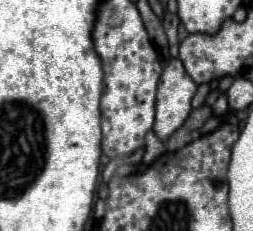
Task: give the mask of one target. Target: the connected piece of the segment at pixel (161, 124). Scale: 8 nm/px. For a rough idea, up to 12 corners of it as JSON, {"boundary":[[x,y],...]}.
{"boundary":[[165,66],[153,130],[165,142],[191,112],[197,84]]}

